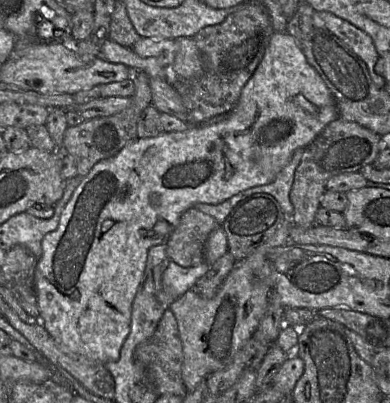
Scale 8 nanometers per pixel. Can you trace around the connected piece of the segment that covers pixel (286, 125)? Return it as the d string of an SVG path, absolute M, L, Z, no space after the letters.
M274 31L260 63L243 86L237 103L226 113L223 120L209 125L188 126L181 132L162 132L155 137L135 139L123 147L117 155L97 162L84 177L80 178L78 186L61 212L57 228L47 233L41 242L42 255L36 264L34 287L39 310L37 318L40 319L43 327L59 345L71 353L86 356L103 364L117 360L119 346L126 333L131 304L143 278L149 249L165 244L179 223L181 215L196 203L220 204L248 188L273 182L277 174L290 162L297 149L308 146L326 125L338 118L334 97L317 71L307 62L296 40L286 32Z

